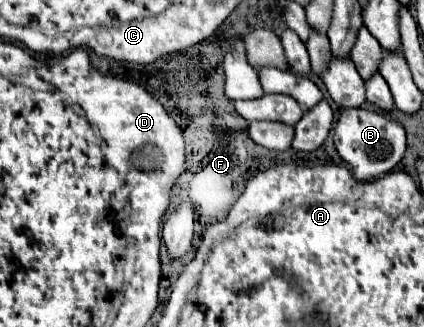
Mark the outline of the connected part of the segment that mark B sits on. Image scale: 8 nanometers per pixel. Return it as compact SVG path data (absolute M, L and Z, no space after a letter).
M343 108L335 124L335 148L351 164L357 180L373 180L393 170L405 154L405 128L385 112L365 108Z

